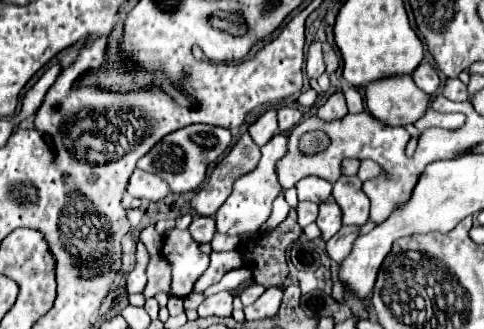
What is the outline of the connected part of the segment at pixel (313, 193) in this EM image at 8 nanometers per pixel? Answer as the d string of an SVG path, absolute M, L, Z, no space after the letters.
M308 176L308 178L300 180L296 184L296 188L298 188L298 200L310 200L316 204L326 202L332 194L332 184L328 180L316 178L316 176Z

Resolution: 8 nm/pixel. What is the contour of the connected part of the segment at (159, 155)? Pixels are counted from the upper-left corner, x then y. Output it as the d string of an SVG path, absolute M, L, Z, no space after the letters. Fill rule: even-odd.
M190 124L180 128L178 132L170 132L168 136L164 136L146 156L138 160L138 168L154 172L160 178L164 178L174 194L192 192L202 184L208 164L220 158L230 144L232 144L230 130L210 124Z

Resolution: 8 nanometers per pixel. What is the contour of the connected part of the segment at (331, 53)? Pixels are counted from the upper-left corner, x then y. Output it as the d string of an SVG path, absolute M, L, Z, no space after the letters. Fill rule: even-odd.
M324 42L324 62L326 62L326 72L328 74L332 74L338 68L338 64L340 64L336 48L330 42Z

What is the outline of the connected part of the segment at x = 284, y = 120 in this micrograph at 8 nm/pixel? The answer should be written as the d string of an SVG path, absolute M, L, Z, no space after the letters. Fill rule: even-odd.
M284 106L278 110L278 124L280 124L280 132L288 132L292 126L296 126L302 120L302 112L298 108L290 108Z

